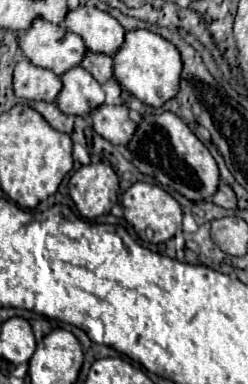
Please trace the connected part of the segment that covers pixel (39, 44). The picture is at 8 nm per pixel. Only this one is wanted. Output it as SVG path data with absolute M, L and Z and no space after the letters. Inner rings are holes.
M36 18L28 30L18 32L18 48L32 64L54 70L54 74L78 66L86 52L80 36L42 18Z

